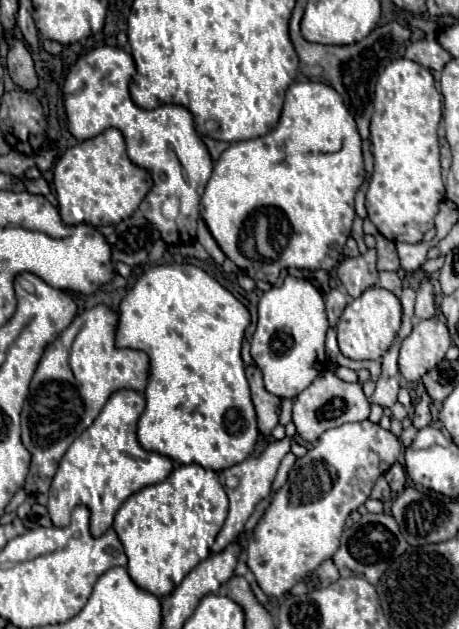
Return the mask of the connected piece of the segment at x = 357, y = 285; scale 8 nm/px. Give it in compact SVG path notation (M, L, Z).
M368 250L366 254L358 254L354 258L344 258L336 269L336 274L346 286L352 298L358 298L378 280L376 270L376 250Z

